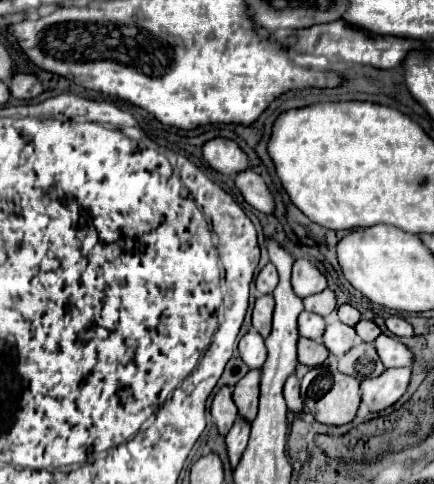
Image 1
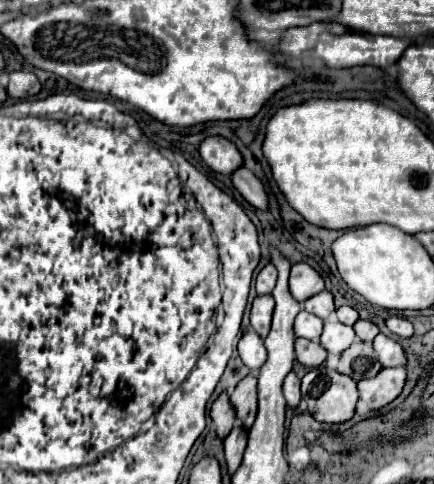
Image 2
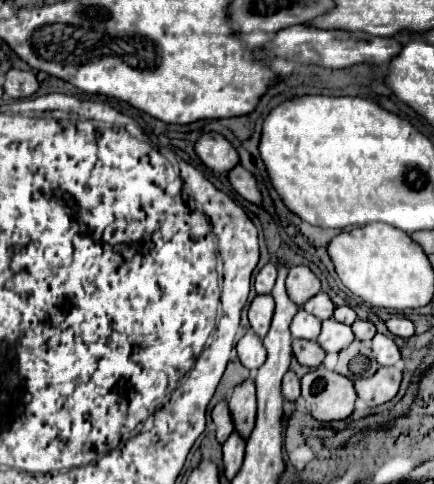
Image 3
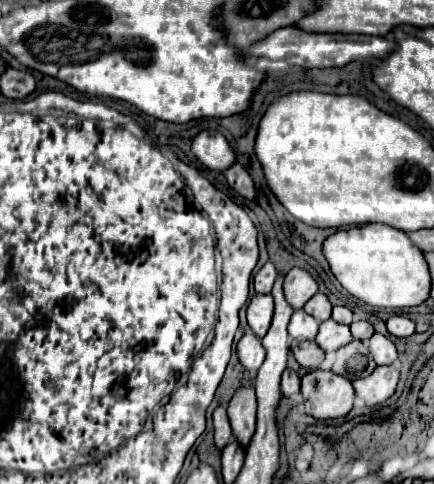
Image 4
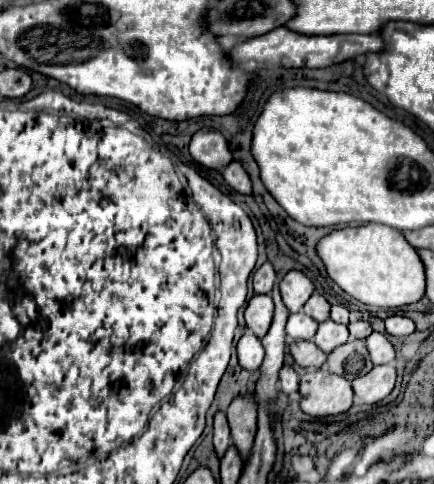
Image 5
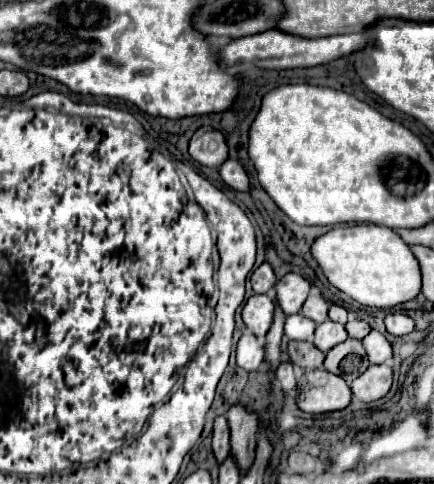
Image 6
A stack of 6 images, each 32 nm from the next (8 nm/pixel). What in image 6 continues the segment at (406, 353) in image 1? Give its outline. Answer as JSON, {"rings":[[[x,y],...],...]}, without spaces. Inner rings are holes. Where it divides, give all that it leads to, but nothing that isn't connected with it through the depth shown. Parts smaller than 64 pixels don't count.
{"rings":[[[370,330],[370,334],[362,338],[362,346],[366,350],[366,356],[368,356],[370,364],[382,364],[382,362],[392,358],[390,342],[376,330]]]}

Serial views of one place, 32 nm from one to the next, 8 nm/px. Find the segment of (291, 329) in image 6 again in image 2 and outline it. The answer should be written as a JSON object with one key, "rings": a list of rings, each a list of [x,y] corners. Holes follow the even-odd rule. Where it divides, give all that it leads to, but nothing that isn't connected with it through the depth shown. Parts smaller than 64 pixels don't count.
{"rings":[[[302,310],[296,320],[294,320],[294,334],[298,338],[306,338],[306,340],[312,340],[312,342],[318,342],[320,338],[320,332],[322,332],[322,320],[306,310]]]}

